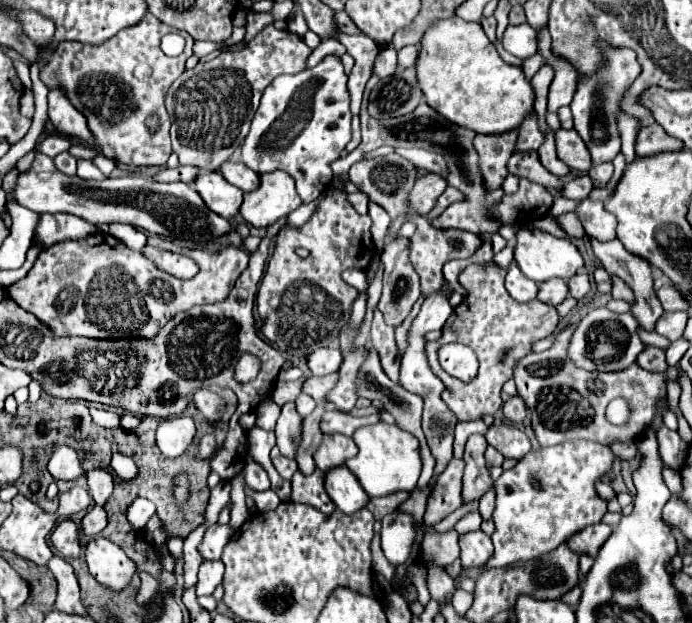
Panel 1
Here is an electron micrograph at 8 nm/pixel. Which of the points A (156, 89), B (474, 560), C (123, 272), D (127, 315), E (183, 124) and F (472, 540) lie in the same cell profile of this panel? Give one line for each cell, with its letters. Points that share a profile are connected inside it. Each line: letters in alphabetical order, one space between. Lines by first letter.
A
B F
C D
E

